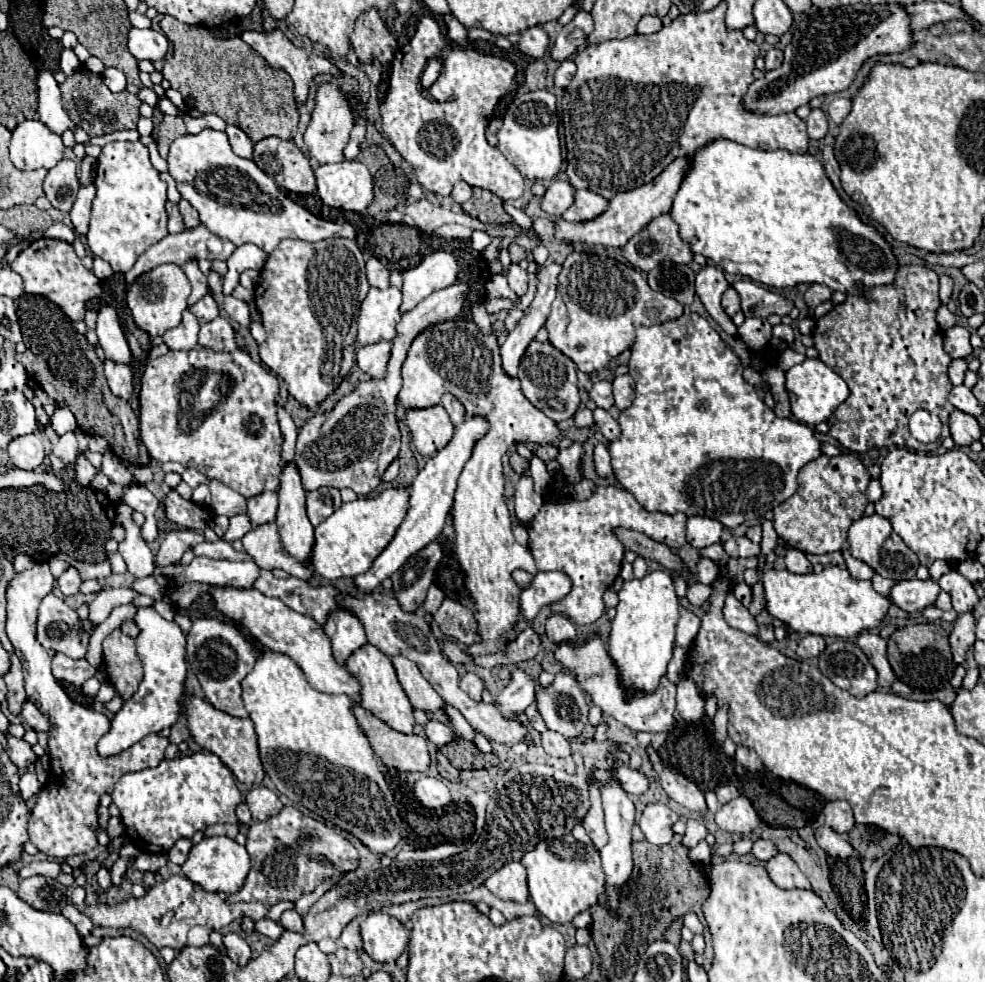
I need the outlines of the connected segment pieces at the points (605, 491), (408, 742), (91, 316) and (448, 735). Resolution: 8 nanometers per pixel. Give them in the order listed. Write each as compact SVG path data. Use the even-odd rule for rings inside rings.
M599 486L589 500L575 502L571 498L567 500L553 500L545 502L543 508L537 512L535 520L529 524L529 550L533 554L535 550L535 562L539 570L559 570L565 572L571 578L571 592L561 600L553 602L551 610L557 614L563 614L571 618L577 624L593 624L603 612L603 592L611 588L615 578L619 576L621 564L624 559L624 547L617 536L613 534L613 528L622 527L629 530L641 532L651 539L667 544L669 548L681 548L686 544L686 521L687 516L678 512L677 516L665 516L661 512L647 512L627 490L619 486Z
M355 704L355 716L359 726L365 730L365 736L369 738L375 754L387 768L425 772L431 766L427 740L423 736L393 730L383 720L365 710L361 704Z
M87 312L85 314L85 324L87 324L87 340L89 344L97 346L97 336L95 336L95 320L97 320L97 314L95 312Z
M431 720L427 726L425 726L425 734L427 738L437 746L437 748L443 748L445 744L449 744L453 738L455 738L455 732L453 728L441 724L441 722L435 722Z

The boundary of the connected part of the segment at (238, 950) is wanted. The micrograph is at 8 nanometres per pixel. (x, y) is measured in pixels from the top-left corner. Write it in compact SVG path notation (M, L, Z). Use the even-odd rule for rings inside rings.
M229 932L223 936L223 942L227 946L227 956L237 962L239 966L247 966L247 962L251 960L251 948L249 944L243 940L241 934L235 934L235 932Z

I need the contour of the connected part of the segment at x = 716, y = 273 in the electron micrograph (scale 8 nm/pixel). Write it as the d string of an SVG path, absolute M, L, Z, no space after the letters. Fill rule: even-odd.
M705 266L701 268L701 272L697 274L695 280L695 292L701 298L703 306L707 308L707 312L713 316L713 320L729 334L729 336L737 336L737 328L731 322L731 318L725 314L723 306L721 306L721 296L723 292L729 288L723 270L715 268L715 266Z

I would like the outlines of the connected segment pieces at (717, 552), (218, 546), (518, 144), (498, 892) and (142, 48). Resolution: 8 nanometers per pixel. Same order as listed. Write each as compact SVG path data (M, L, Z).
M713 544L713 546L707 546L707 548L699 550L699 556L701 556L701 558L709 558L709 560L713 560L713 562L719 564L719 566L725 566L727 560L729 560L721 544Z
M217 540L217 542L203 542L193 548L195 556L207 556L207 558L223 558L223 560L253 560L245 550L237 552L231 544Z
M535 90L517 96L503 118L503 128L497 132L501 154L521 172L527 180L553 180L561 166L561 142L559 142L559 118L555 112L555 94L549 90Z
M521 862L503 864L493 876L487 878L485 886L501 900L513 900L521 904L529 900L527 872Z
M131 28L131 32L129 32L129 52L137 60L159 62L169 52L169 40L165 38L163 32L157 32L153 28L147 28L147 30Z

